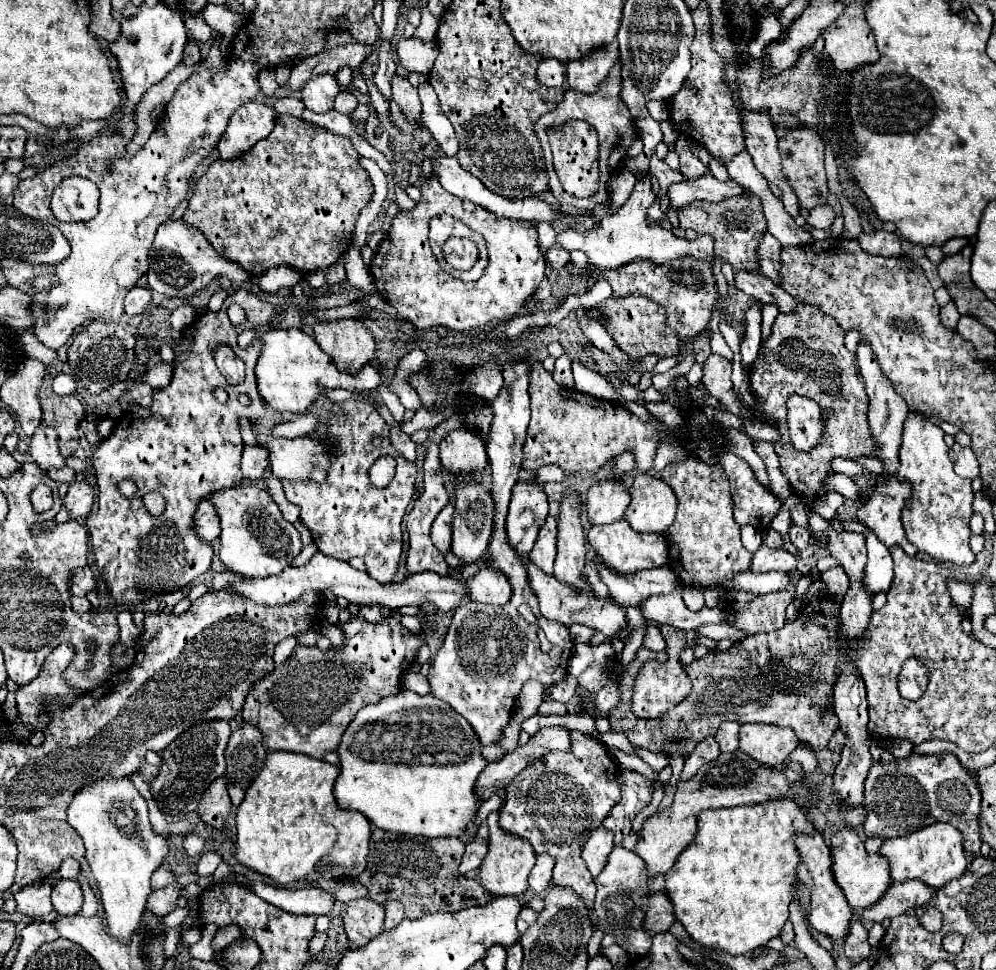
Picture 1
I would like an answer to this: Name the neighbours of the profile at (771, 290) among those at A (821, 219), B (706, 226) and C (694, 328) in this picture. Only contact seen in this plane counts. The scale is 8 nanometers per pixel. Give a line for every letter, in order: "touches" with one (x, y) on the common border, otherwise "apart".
A: apart
B: touches (741, 270)
C: apart

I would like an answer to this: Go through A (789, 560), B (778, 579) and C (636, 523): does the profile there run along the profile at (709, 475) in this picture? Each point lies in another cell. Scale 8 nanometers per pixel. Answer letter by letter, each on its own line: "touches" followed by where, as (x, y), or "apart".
A: touches (750, 562)
B: touches (739, 573)
C: touches (675, 498)

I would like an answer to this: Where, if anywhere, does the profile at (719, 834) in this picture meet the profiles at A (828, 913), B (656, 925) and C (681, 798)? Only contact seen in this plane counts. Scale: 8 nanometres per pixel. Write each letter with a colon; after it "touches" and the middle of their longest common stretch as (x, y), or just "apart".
A: touches (799, 851)
B: touches (670, 904)
C: touches (718, 808)

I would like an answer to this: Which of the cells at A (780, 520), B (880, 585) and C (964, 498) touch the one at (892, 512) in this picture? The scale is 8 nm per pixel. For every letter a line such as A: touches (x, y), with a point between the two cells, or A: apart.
A: apart
B: touches (880, 540)
C: touches (901, 512)

